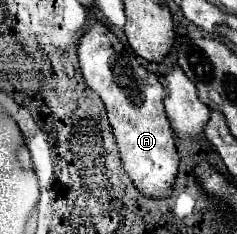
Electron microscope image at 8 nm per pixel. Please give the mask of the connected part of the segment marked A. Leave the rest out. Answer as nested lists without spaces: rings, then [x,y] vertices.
[[[102,23],[90,25],[78,45],[80,69],[86,85],[104,101],[112,133],[120,151],[122,167],[132,179],[134,187],[152,199],[164,199],[172,193],[178,175],[178,151],[174,133],[164,113],[164,87],[158,77],[148,73],[136,57],[128,57],[124,45]]]

